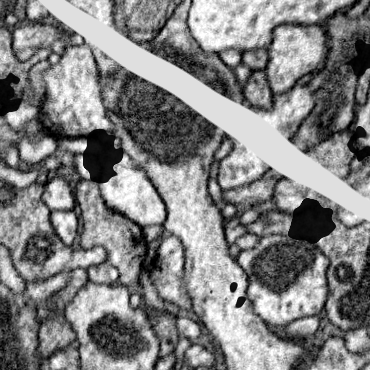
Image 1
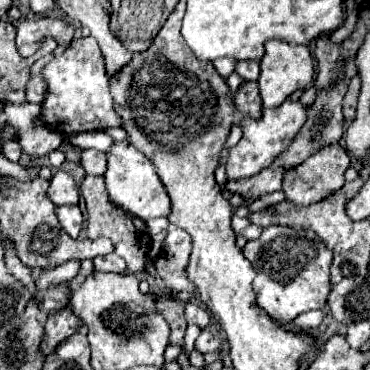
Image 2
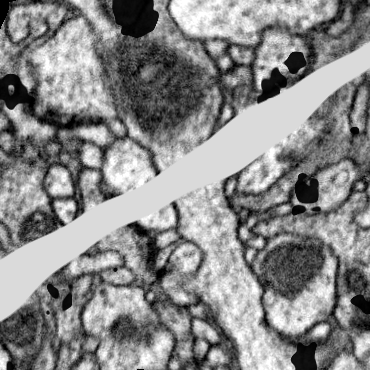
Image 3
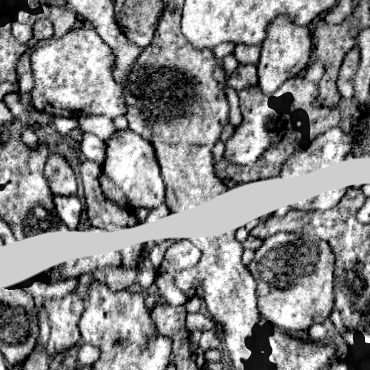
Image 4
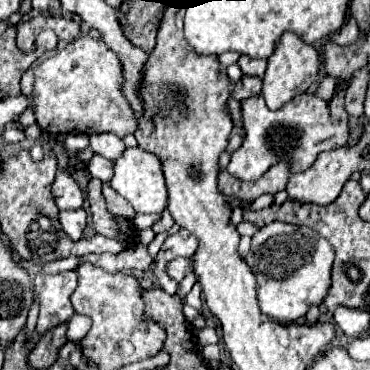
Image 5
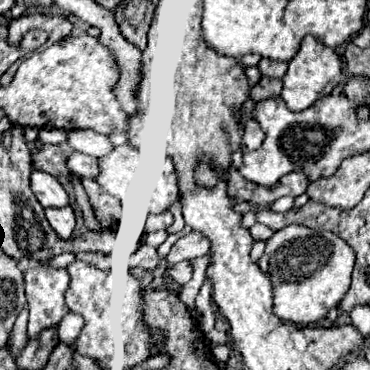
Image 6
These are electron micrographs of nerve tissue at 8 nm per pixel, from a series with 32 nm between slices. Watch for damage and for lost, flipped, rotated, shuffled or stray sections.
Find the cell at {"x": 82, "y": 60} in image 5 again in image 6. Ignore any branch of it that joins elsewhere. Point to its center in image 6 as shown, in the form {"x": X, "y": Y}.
{"x": 64, "y": 85}

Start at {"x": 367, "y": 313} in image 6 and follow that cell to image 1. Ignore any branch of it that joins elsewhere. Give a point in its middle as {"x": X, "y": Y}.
{"x": 356, "y": 342}

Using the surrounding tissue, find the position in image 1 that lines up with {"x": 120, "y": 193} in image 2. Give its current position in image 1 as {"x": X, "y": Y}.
{"x": 116, "y": 198}

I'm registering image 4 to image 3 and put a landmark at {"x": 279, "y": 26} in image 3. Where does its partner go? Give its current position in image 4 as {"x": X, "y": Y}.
{"x": 280, "y": 19}

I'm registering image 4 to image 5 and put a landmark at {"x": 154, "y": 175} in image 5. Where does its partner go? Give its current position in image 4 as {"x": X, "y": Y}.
{"x": 149, "y": 160}

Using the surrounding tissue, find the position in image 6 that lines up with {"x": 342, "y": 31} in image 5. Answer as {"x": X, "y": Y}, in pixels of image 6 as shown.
{"x": 359, "y": 35}

